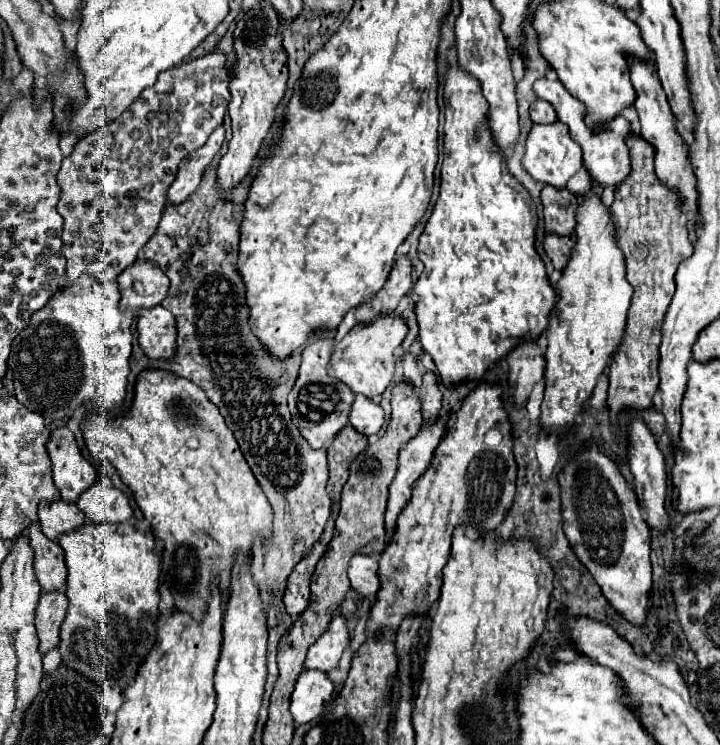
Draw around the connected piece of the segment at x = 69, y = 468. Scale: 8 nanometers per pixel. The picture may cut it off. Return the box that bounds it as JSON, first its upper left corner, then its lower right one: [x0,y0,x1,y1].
[48,427,96,503]

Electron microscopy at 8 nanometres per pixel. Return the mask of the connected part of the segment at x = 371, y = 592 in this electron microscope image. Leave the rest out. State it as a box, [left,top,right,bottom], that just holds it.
[348,555,380,597]

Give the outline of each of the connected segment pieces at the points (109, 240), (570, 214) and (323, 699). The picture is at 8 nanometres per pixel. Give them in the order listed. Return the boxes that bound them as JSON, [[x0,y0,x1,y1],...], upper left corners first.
[[58,49,230,287],[540,187,578,235],[290,669,334,725]]

